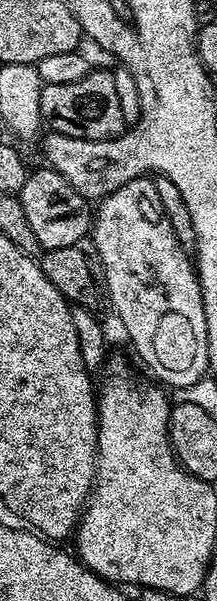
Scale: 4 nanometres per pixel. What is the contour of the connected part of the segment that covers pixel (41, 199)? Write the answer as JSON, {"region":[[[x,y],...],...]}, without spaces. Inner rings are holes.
{"region":[[[42,167],[28,172],[25,187],[21,187],[18,199],[25,207],[25,219],[37,235],[40,250],[46,251],[57,247],[69,247],[72,243],[84,240],[93,229],[93,209],[79,192],[56,169]]]}

